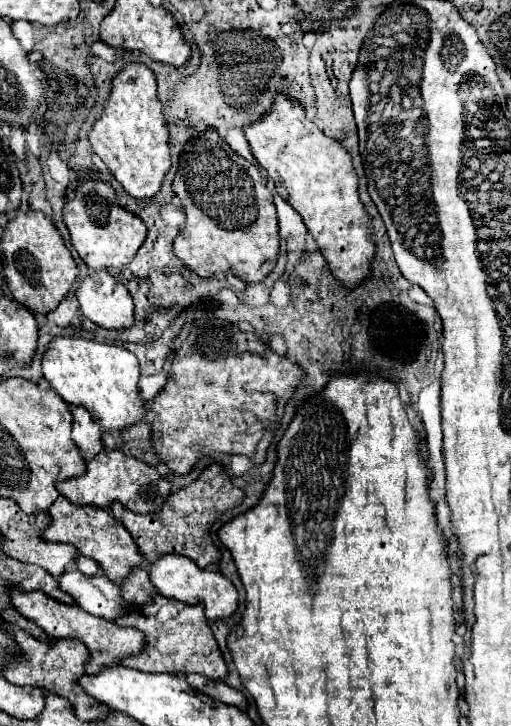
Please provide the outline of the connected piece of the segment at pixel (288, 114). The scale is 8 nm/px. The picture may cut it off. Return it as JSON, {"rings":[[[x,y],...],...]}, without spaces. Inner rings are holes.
{"rings":[[[276,94],[272,106],[268,112],[264,112],[256,122],[246,124],[244,136],[250,144],[252,156],[256,162],[268,172],[268,176],[276,184],[276,192],[302,216],[306,228],[314,236],[320,252],[324,254],[326,262],[330,264],[332,274],[348,288],[352,288],[356,282],[362,282],[370,274],[370,258],[374,256],[374,230],[370,224],[370,216],[364,210],[360,198],[358,198],[358,176],[352,168],[352,158],[344,150],[344,146],[326,136],[312,120],[306,118],[304,108],[296,98]]]}

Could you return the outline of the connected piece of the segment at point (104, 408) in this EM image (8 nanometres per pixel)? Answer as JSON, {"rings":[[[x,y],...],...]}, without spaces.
{"rings":[[[54,336],[42,354],[42,374],[68,404],[82,404],[102,430],[122,430],[144,420],[144,402],[136,390],[140,376],[138,358],[120,346],[76,336]]]}

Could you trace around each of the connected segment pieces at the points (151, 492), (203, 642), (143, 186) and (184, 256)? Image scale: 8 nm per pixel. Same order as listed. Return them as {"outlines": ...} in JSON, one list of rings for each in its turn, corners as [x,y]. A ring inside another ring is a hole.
{"outlines":[[[[108,448],[86,460],[86,472],[82,476],[74,476],[62,482],[56,482],[56,488],[62,496],[66,496],[74,504],[92,504],[98,508],[108,508],[112,502],[122,502],[136,514],[156,512],[164,498],[170,494],[170,482],[164,480],[154,466],[148,466],[118,448]]],[[[152,596],[144,606],[132,608],[132,612],[114,620],[118,626],[132,626],[146,636],[146,646],[140,654],[120,660],[122,666],[138,668],[144,672],[198,672],[210,680],[222,680],[228,670],[222,652],[212,636],[208,620],[204,616],[204,606],[184,604],[164,596]]],[[[130,62],[112,78],[112,90],[104,112],[92,124],[88,140],[92,150],[132,198],[152,198],[158,194],[162,178],[170,168],[170,150],[162,104],[156,96],[154,72],[146,64]]],[[[194,138],[192,148],[186,148],[180,154],[180,172],[172,180],[172,190],[180,198],[186,224],[174,240],[174,254],[202,278],[216,274],[232,272],[244,282],[260,282],[274,268],[278,258],[278,220],[276,208],[272,202],[272,192],[268,190],[266,180],[260,176],[260,168],[236,154],[226,144],[210,144],[208,140]]]]}

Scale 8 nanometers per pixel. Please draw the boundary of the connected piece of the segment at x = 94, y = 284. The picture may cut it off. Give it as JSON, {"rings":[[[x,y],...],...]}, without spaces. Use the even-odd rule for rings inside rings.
{"rings":[[[98,270],[82,278],[76,298],[80,312],[98,326],[116,330],[128,328],[134,322],[132,296],[110,270]]]}

